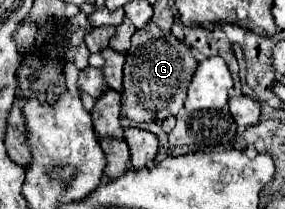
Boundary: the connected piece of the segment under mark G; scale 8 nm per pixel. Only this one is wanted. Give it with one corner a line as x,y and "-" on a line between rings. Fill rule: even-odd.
149,21
143,29
135,31
131,37
131,47
125,53
125,65
123,65
123,89
121,89
121,115
143,123
143,121
165,121
167,117
175,117
179,109
183,107
187,85
197,69
199,61
191,55
189,47
179,41
169,31
159,29
153,21

